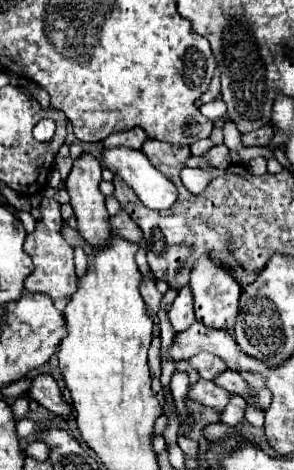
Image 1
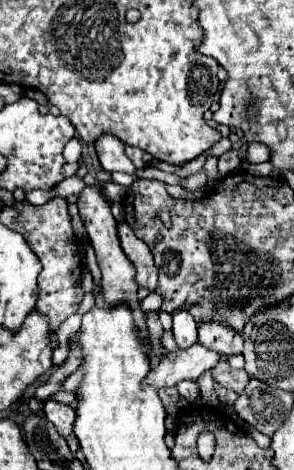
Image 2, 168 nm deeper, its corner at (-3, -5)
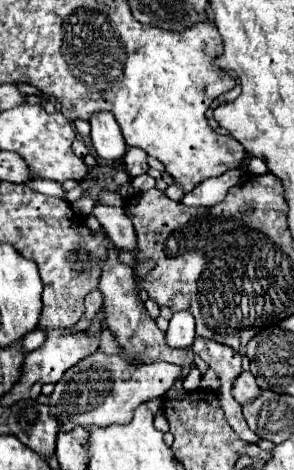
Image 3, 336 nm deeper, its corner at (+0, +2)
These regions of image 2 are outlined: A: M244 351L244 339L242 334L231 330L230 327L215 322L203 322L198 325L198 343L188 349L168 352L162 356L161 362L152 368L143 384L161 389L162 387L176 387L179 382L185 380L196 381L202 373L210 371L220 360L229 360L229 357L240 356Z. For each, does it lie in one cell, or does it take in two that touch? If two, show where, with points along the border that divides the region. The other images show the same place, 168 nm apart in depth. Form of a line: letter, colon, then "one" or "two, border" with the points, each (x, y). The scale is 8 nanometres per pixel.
A: two, border (198, 343), (213, 350), (219, 355), (220, 359)

